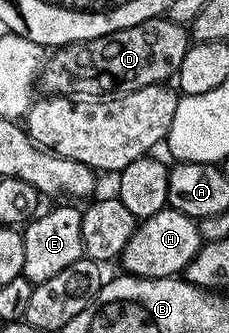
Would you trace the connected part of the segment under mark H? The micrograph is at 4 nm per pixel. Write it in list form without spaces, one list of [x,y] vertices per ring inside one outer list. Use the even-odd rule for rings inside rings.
[[[165,207],[158,215],[145,217],[137,224],[118,261],[124,264],[123,272],[134,277],[175,277],[183,274],[184,268],[196,258],[201,244],[199,224],[177,209]]]

